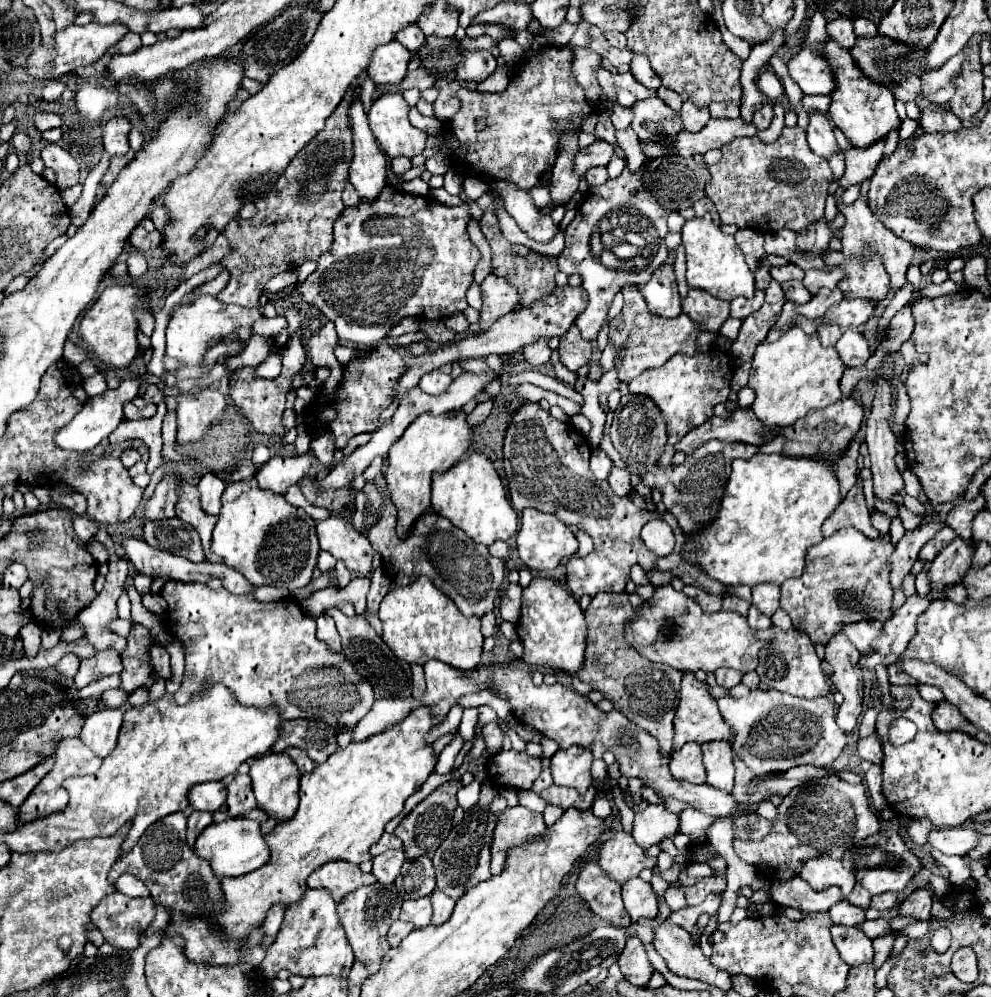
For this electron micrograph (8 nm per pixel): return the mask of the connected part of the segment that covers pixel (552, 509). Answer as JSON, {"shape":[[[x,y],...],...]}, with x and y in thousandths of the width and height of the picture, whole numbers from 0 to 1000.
{"shape":[[[527,405],[523,413],[517,417],[517,425],[513,427],[509,439],[509,471],[513,477],[513,489],[517,508],[521,514],[529,510],[541,510],[545,514],[553,514],[563,518],[569,526],[579,526],[585,532],[593,534],[599,542],[599,552],[589,560],[579,560],[571,566],[573,572],[573,590],[579,598],[601,598],[603,594],[630,594],[632,582],[636,578],[636,570],[646,566],[650,572],[672,572],[680,574],[690,586],[698,586],[720,598],[735,598],[729,586],[716,582],[704,570],[692,566],[686,558],[686,550],[692,544],[690,534],[686,534],[684,546],[676,558],[666,560],[656,554],[648,540],[648,528],[662,520],[660,514],[644,512],[634,497],[626,499],[618,493],[612,481],[601,481],[593,469],[595,447],[589,437],[583,435],[573,423],[565,423],[555,413],[547,411],[543,405]]]}

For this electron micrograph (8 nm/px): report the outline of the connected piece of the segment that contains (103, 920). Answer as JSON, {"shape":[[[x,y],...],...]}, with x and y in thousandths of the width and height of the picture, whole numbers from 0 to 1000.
{"shape":[[[115,895],[93,911],[91,923],[109,947],[123,953],[135,953],[141,937],[155,923],[155,917],[153,901],[129,901],[123,895]]]}

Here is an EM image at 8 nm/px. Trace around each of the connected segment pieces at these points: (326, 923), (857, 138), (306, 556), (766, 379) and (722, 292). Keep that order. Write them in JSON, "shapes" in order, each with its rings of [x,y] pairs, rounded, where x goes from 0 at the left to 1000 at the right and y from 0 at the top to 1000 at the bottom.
{"shapes":[[[[309,893],[309,899],[291,911],[287,917],[287,925],[279,939],[279,945],[270,951],[268,961],[262,967],[264,977],[274,983],[281,973],[289,971],[293,977],[301,979],[351,979],[357,967],[355,951],[349,943],[349,935],[345,925],[341,923],[339,905],[331,895],[325,893]]],[[[842,40],[831,46],[829,54],[836,56],[836,60],[842,68],[842,74],[844,74],[844,90],[838,94],[840,106],[838,106],[836,116],[840,118],[844,128],[848,128],[852,132],[852,136],[860,144],[860,148],[872,150],[872,148],[892,140],[900,130],[908,128],[908,118],[902,108],[902,96],[896,88],[874,78],[870,74],[870,70],[866,68],[864,60],[852,48],[846,48],[846,44],[842,44]]],[[[242,481],[224,495],[224,512],[214,536],[214,554],[226,560],[226,566],[242,572],[256,588],[276,588],[283,592],[301,592],[315,582],[321,562],[319,524],[305,512],[272,491],[264,491],[260,481]]],[[[805,327],[797,329],[779,345],[767,345],[763,349],[757,389],[763,393],[759,413],[773,427],[799,427],[803,421],[811,419],[815,411],[834,409],[848,401],[848,379],[852,365],[844,349],[831,349],[825,337],[813,337]]],[[[716,215],[708,219],[692,221],[688,227],[688,245],[692,251],[692,283],[698,291],[712,291],[718,297],[725,297],[729,301],[741,301],[743,297],[759,299],[761,297],[761,275],[755,271],[751,257],[741,241],[741,237],[731,235],[716,219]]]]}

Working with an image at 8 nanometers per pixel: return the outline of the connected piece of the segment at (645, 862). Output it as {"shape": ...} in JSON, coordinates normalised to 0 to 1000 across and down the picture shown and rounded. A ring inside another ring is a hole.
{"shape":[[[624,835],[607,847],[603,867],[614,881],[630,887],[636,881],[642,881],[650,871],[658,873],[662,869],[662,861],[654,861],[636,837]]]}

